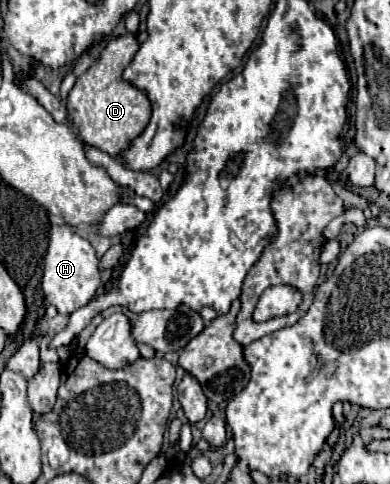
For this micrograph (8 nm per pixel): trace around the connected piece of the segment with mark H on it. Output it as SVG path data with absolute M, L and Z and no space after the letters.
M52 225L50 229L50 243L44 257L44 277L42 277L42 289L46 299L56 305L60 313L70 315L72 311L88 305L88 301L94 299L98 293L98 287L102 285L100 271L98 271L98 257L92 249L92 245L76 235L70 225Z

